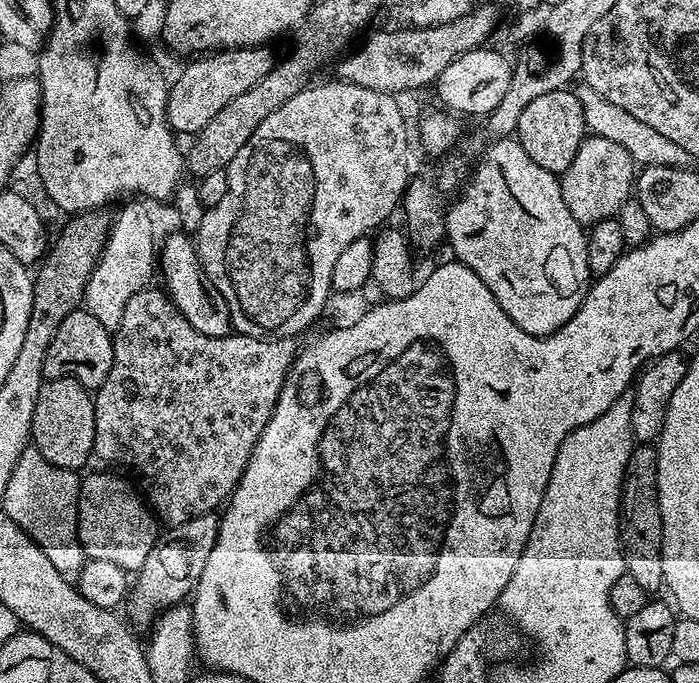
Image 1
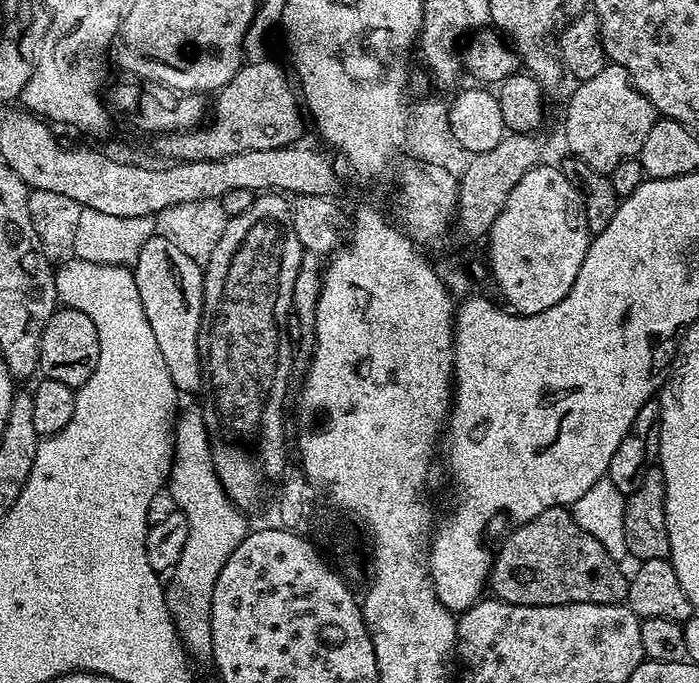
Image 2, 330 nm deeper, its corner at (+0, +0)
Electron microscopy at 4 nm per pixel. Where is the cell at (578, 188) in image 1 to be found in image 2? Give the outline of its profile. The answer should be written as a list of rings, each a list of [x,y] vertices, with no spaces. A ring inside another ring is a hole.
[[[609,62],[594,78],[581,80],[575,87],[564,112],[567,151],[586,162],[586,166],[605,174],[612,172],[620,162],[639,157],[642,142],[646,142],[646,134],[656,125],[658,113],[634,87],[626,69]]]

